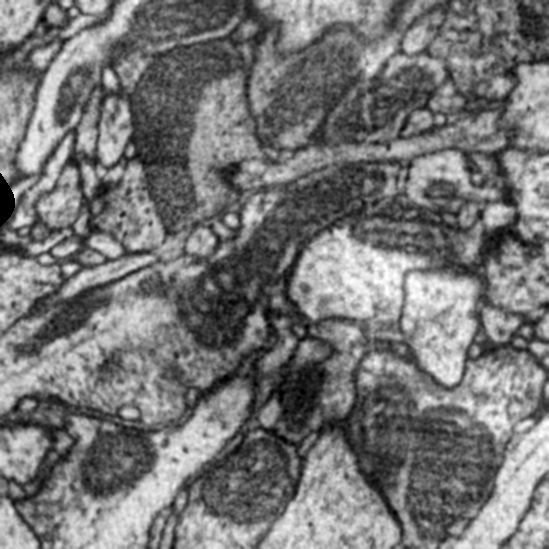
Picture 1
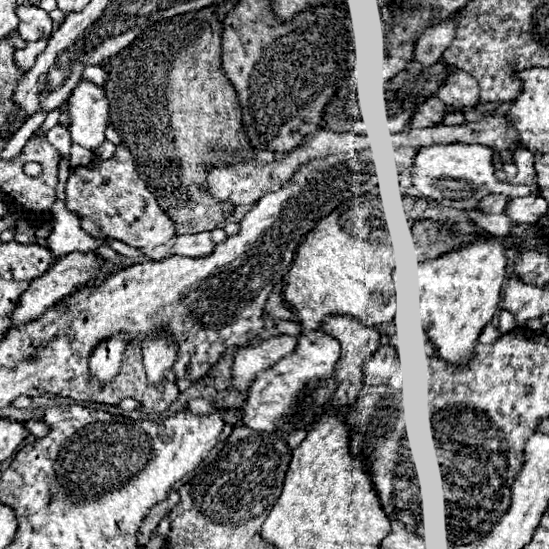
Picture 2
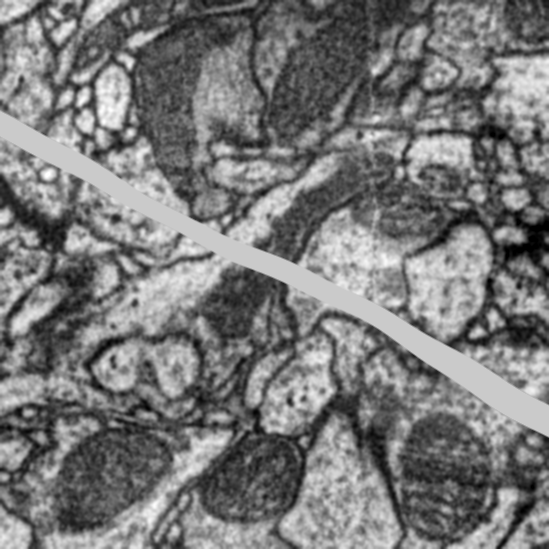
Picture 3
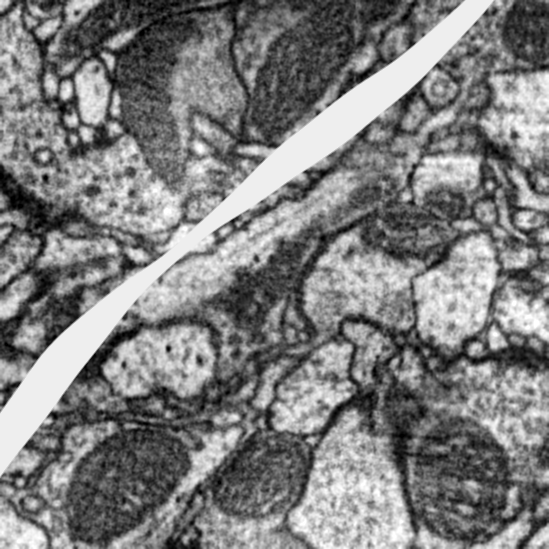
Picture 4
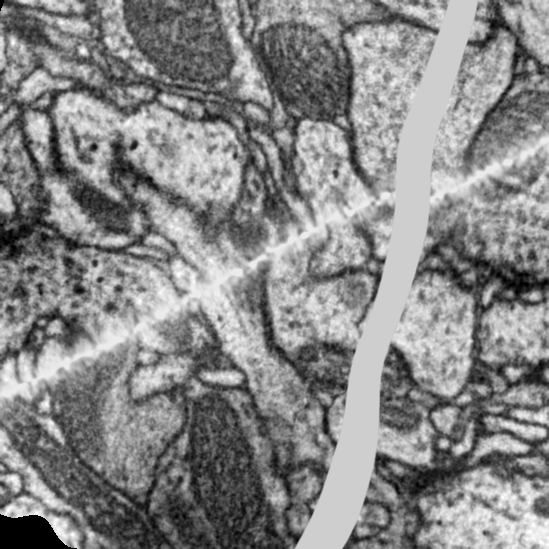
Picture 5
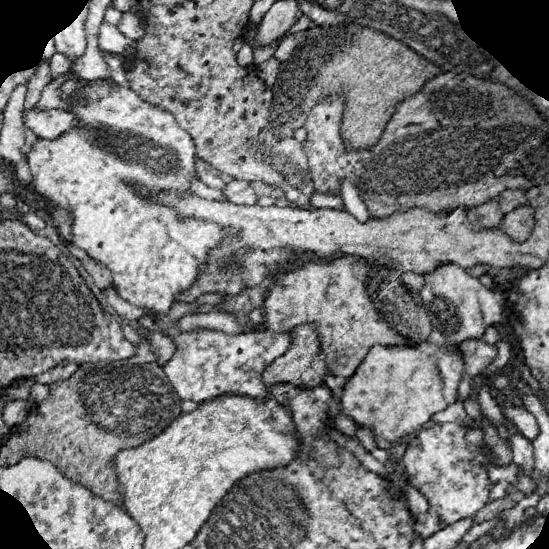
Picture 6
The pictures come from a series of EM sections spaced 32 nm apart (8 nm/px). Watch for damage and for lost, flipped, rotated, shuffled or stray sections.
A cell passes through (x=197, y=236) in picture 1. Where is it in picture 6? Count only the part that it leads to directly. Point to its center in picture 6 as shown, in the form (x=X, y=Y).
(x=240, y=193)

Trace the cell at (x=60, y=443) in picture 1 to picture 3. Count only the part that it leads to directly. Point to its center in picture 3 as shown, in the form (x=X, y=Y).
(x=39, y=437)

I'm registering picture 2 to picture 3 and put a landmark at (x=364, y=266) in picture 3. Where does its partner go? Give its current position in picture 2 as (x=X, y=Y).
(x=357, y=276)

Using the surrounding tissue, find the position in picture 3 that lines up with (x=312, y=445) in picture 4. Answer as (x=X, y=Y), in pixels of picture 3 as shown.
(x=305, y=447)

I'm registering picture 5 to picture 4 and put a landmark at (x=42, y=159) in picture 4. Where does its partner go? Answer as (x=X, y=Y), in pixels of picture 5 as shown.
(x=19, y=289)

